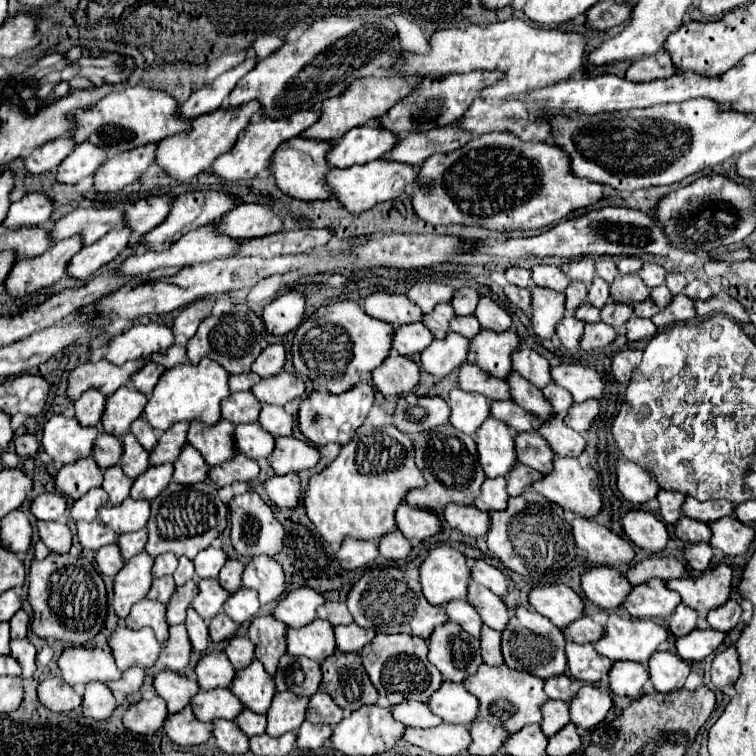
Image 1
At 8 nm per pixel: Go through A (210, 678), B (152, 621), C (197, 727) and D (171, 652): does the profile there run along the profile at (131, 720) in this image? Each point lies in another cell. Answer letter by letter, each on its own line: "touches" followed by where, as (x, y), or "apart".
A: apart
B: apart
C: touches (162, 722)
D: apart

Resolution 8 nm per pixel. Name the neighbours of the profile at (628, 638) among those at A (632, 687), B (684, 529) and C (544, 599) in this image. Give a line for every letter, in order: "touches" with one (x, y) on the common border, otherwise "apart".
A: touches (630, 660)
B: apart
C: apart

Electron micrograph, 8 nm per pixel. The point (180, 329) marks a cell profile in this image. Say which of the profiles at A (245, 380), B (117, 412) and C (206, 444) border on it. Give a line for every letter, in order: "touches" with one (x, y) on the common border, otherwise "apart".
A: apart
B: apart
C: apart

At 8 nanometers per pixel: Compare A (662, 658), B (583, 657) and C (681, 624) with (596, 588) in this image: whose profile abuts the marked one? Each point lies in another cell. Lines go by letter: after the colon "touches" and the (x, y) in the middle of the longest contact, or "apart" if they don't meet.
A: apart
B: apart
C: apart

